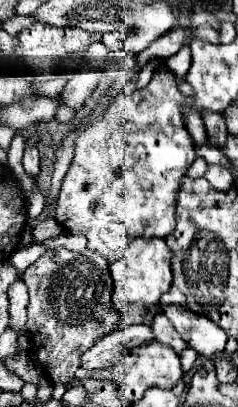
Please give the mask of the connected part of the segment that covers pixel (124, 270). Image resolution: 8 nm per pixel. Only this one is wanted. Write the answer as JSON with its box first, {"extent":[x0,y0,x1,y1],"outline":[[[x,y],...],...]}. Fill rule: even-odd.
{"extent":[109,236,173,308],"outline":[[[137,236],[129,248],[125,250],[123,258],[119,258],[117,262],[113,262],[109,266],[111,276],[113,276],[113,306],[121,308],[127,304],[143,304],[143,306],[155,306],[159,304],[159,298],[163,292],[169,290],[171,282],[173,282],[173,272],[171,272],[171,258],[173,252],[167,246],[167,242],[159,236],[151,236],[151,238],[143,238]]]}

